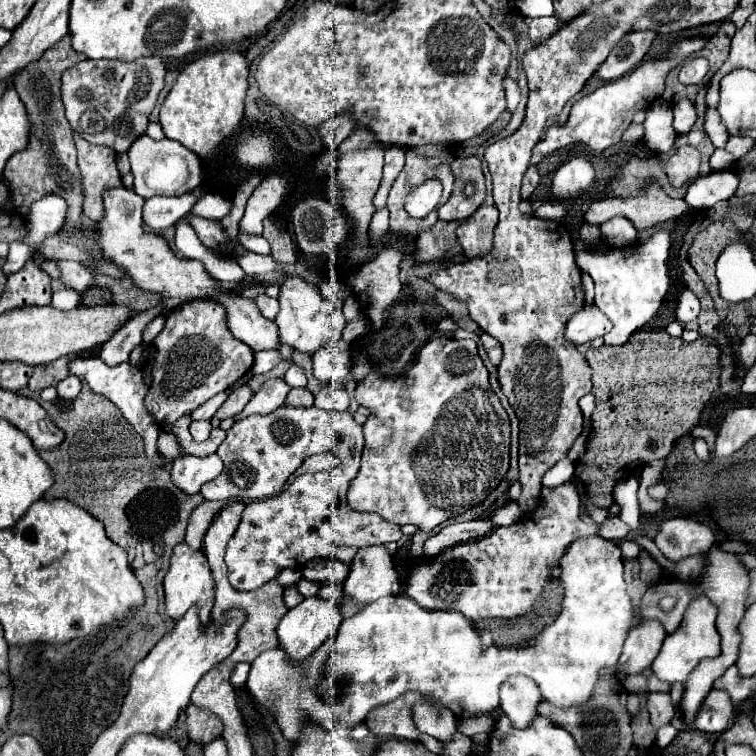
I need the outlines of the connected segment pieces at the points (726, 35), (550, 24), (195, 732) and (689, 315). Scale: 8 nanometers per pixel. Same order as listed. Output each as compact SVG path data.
M731 20L721 22L717 34L711 36L707 46L699 52L701 56L705 56L709 60L709 76L713 76L715 70L721 68L721 64L727 60L729 44L731 44L731 36L733 34L735 34L735 24Z
M551 16L551 18L527 18L527 24L529 24L529 38L531 38L531 42L539 44L539 42L547 40L553 32L557 32L563 22L555 20Z
M193 704L187 706L187 734L193 742L205 746L215 738L219 738L221 732L223 732L223 724L221 720L217 720L217 716Z
M689 288L681 290L679 298L677 298L677 320L689 322L689 320L697 320L697 316L699 316L697 296Z

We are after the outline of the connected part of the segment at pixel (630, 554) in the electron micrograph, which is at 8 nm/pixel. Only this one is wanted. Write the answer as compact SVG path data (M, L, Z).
M623 540L623 542L619 542L619 546L621 546L621 552L625 562L635 560L635 558L639 556L639 544L637 544L637 542L633 542L633 540Z

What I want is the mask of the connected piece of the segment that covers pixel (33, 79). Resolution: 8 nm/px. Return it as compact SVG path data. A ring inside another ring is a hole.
M71 36L61 38L53 48L45 50L43 56L27 64L13 76L13 86L29 112L29 144L21 152L15 152L5 164L3 178L9 184L13 204L21 216L27 214L29 206L47 192L63 196L69 204L67 224L79 222L81 216L81 174L77 168L77 152L73 144L73 130L65 120L65 108L61 102L61 74L73 64L83 62L85 56L71 48Z

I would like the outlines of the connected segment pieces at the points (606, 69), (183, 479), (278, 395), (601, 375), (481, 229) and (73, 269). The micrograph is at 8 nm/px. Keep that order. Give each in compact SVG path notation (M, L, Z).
M643 30L643 32L631 32L623 40L615 44L615 48L609 52L607 60L599 66L595 72L601 80L615 80L627 72L631 72L647 54L651 42L655 40L655 32Z
M217 454L209 456L181 456L173 462L171 480L187 494L197 494L201 486L217 478L223 470L223 462Z
M267 380L265 386L253 394L247 408L241 414L237 414L233 420L237 422L237 420L243 420L243 418L253 416L253 414L265 416L265 414L275 412L279 406L283 406L289 388L291 386L285 380Z
M664 329L636 331L623 346L601 346L587 352L587 362L591 366L595 412L591 416L591 432L587 440L585 456L575 464L575 478L585 488L589 500L599 508L609 508L613 504L613 488L619 480L625 480L627 468L645 466L653 458L665 458L673 442L685 432L693 430L699 422L703 404L711 398L713 390L719 386L719 368L717 368L719 350L705 338L695 342L681 342L671 338Z
M479 208L457 228L457 240L467 258L487 256L493 248L493 230L497 226L497 208Z
M49 260L49 262L57 264L59 274L61 274L59 280L67 288L73 288L77 292L85 292L91 286L91 276L81 262L69 262L69 260Z

